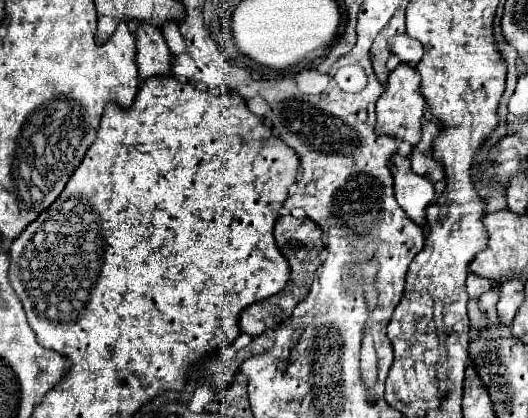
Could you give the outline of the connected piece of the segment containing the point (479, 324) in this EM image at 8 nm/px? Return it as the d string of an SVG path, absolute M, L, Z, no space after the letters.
M478 299L468 301L467 312L471 327L475 332L481 332L487 328L488 319L478 306Z

